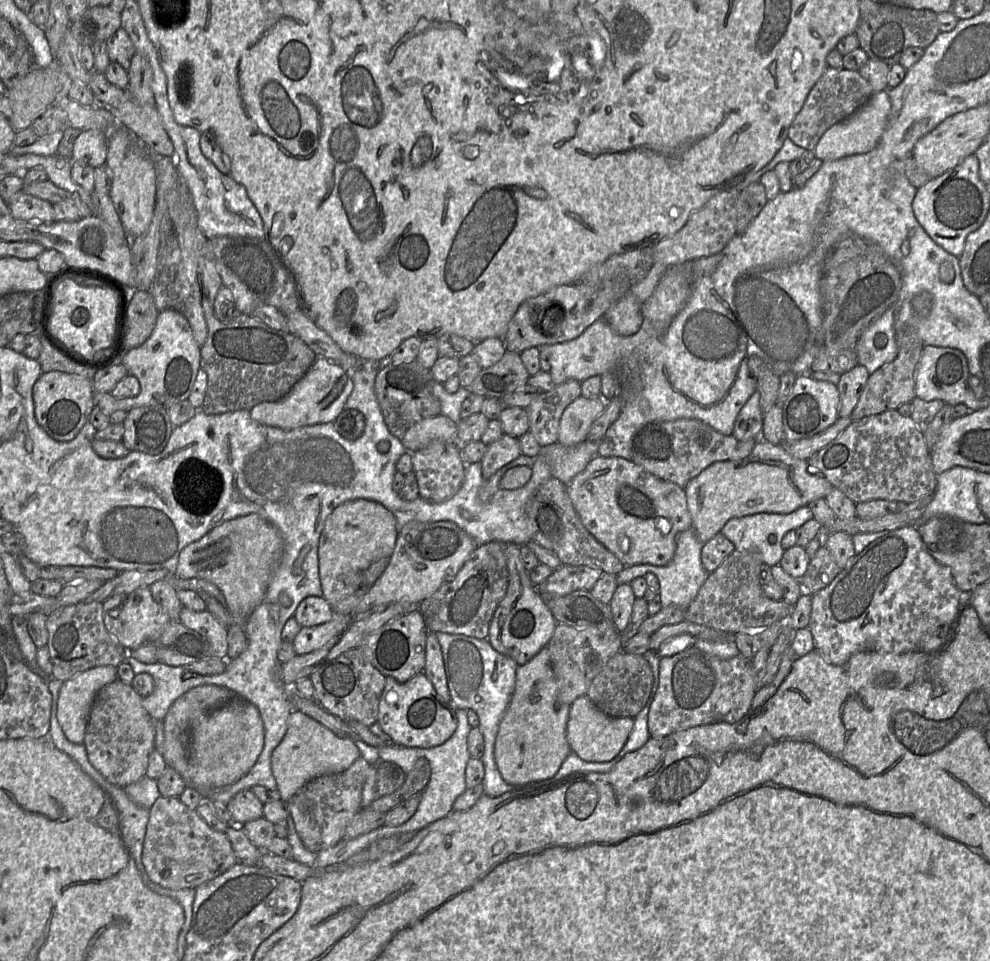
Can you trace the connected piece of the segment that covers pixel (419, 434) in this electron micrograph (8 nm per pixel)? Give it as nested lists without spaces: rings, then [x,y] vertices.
[[[439,414],[412,425],[406,431],[401,442],[407,452],[413,453],[434,440],[457,443],[457,432],[457,424],[448,417]]]

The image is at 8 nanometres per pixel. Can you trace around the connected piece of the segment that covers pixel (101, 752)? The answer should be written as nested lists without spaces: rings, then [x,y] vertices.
[[[118,679],[98,692],[90,710],[84,745],[90,763],[113,785],[125,788],[146,775],[149,755],[155,748],[155,722],[131,684]]]

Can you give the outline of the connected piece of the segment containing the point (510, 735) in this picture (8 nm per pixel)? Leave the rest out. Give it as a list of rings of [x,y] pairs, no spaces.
[[[545,646],[526,664],[517,667],[514,691],[499,723],[494,745],[494,760],[506,783],[524,786],[555,775],[562,762],[571,753],[566,739],[569,708],[570,705],[558,702],[558,684],[552,670],[549,649]]]

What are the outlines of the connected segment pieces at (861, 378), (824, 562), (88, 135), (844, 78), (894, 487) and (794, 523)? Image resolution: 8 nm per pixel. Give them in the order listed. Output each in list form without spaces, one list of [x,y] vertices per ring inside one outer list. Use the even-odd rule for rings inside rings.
[[[856,365],[841,374],[839,390],[839,417],[849,417],[856,407],[870,374],[863,365]]]
[[[823,544],[811,558],[807,571],[799,580],[803,593],[814,594],[825,588],[841,571]]]
[[[83,130],[75,140],[72,161],[96,169],[106,165],[107,136],[100,130]]]
[[[827,67],[809,92],[801,111],[793,120],[788,139],[813,152],[821,137],[833,125],[853,115],[872,96],[873,90],[858,71]]]
[[[897,409],[853,421],[808,463],[811,472],[823,476],[856,504],[870,500],[912,503],[932,497],[936,489],[937,478],[923,432]]]
[[[808,506],[800,507],[788,514],[757,513],[753,515],[732,518],[722,527],[720,533],[731,541],[740,552],[758,552],[762,556],[765,566],[779,565],[784,549],[781,540],[790,530],[797,530],[804,523],[811,520],[813,513]]]

